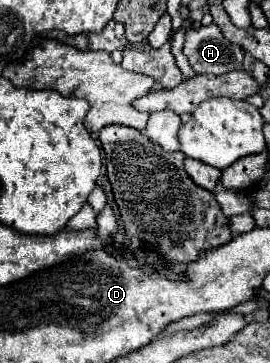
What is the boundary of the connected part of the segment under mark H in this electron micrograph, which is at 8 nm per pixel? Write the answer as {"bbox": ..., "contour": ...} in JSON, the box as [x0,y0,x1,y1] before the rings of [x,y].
{"bbox":[183,24,245,74],"contour":[[[215,24],[189,30],[185,34],[183,52],[197,74],[227,74],[231,70],[241,70],[245,58],[243,48],[231,44]]]}

